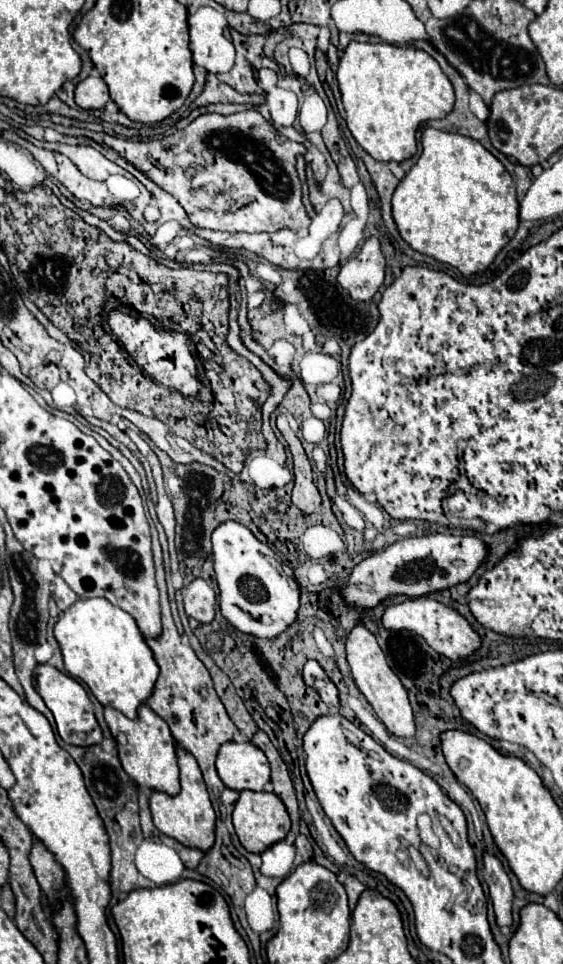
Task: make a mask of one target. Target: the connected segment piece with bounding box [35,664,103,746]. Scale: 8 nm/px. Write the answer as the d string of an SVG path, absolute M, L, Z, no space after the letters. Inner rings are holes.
M37 664L35 682L37 682L37 694L43 698L45 706L53 712L59 736L63 738L65 744L91 746L91 744L99 744L99 740L103 740L101 728L93 716L91 700L89 700L85 688L75 678L59 672L51 664Z

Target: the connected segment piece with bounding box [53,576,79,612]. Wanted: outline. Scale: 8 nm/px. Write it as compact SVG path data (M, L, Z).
M55 578L55 594L53 594L53 598L55 598L55 602L57 602L57 606L59 606L59 610L61 612L67 612L77 600L79 600L79 596L65 584L65 580L63 578Z

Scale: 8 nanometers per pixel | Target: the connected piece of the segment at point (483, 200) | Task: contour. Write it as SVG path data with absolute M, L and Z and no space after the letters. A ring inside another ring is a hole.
M425 128L423 152L399 182L393 196L393 218L401 238L417 252L455 266L461 274L483 272L515 236L519 202L507 168L477 140Z

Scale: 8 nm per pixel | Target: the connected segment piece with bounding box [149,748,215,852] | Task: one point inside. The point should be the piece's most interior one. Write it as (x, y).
(188, 817)

